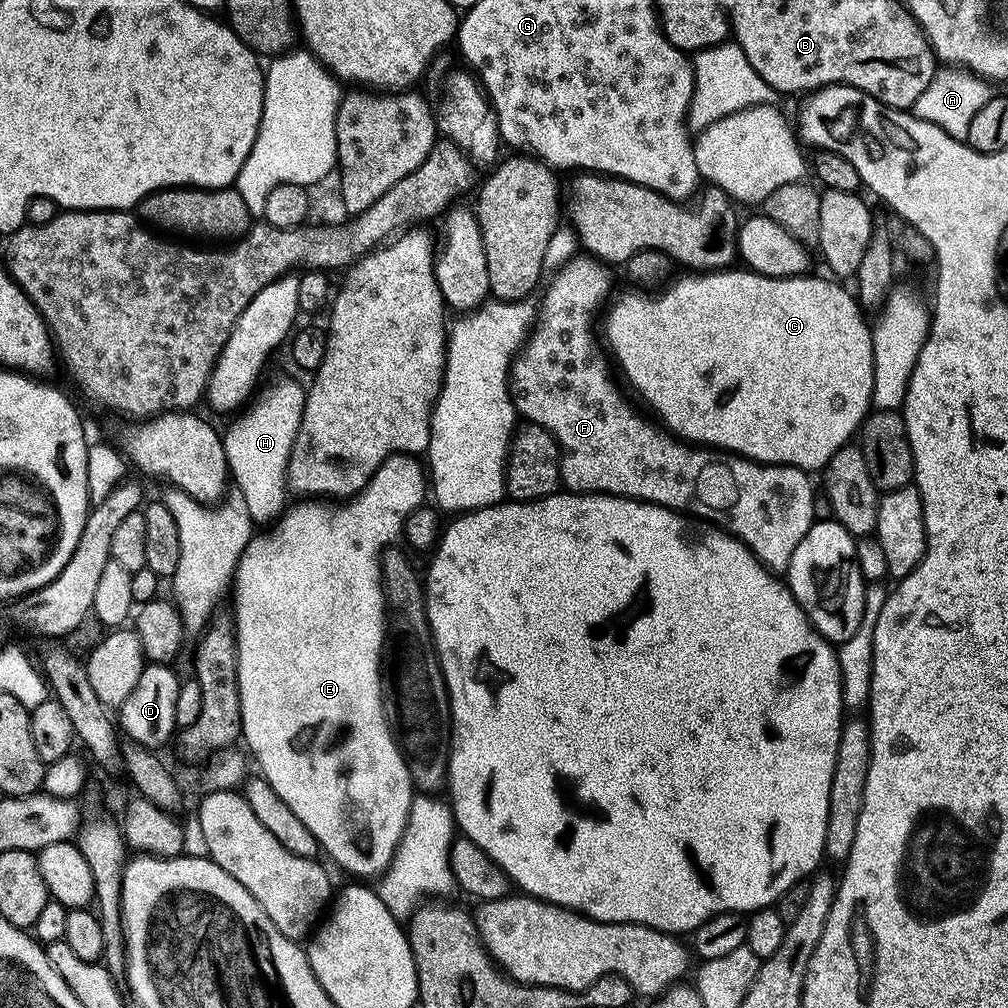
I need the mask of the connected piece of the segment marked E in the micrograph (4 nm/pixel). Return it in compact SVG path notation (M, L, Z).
M397 454L395 456L387 456L382 462L382 466L378 468L375 474L372 475L370 482L365 486L362 491L356 493L355 496L351 497L347 502L340 502L337 508L331 508L331 503L328 502L296 502L296 504L287 509L269 527L269 532L253 535L252 540L246 546L243 553L240 555L240 560L236 563L236 571L234 573L234 579L230 585L230 598L236 603L234 607L234 623L236 625L236 661L238 662L238 668L236 673L238 674L238 694L240 695L240 705L242 706L242 726L244 731L242 733L243 743L248 743L247 751L250 753L251 759L260 767L259 775L266 782L270 782L270 786L274 786L274 794L278 794L278 798L282 798L282 802L286 802L286 806L290 806L290 810L294 810L294 814L298 814L298 818L302 818L302 826L308 827L310 834L314 834L314 838L319 842L323 855L328 855L334 863L340 868L345 868L349 872L349 877L352 878L364 878L360 876L373 876L373 878L379 877L386 869L388 864L392 861L392 855L394 850L398 846L398 842L402 838L404 828L408 824L408 815L410 814L410 806L412 805L412 798L414 795L414 789L412 787L412 779L410 778L410 770L408 769L407 762L404 761L404 752L396 745L396 740L392 737L392 732L388 729L388 720L384 717L384 700L380 697L380 651L386 648L386 636L384 640L384 628L386 629L386 601L384 598L384 585L380 578L380 557L385 551L386 546L391 545L393 542L401 539L404 531L404 523L406 518L414 510L418 510L425 503L424 492L426 496L426 468L423 463L420 464L415 455L412 454Z

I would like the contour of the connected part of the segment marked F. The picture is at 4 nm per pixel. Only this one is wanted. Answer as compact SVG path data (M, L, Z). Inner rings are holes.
M565 264L553 276L556 277L545 290L544 301L538 304L538 319L526 346L516 353L516 359L512 362L508 386L517 413L523 419L525 416L525 421L546 429L560 448L563 487L577 494L629 496L631 500L644 500L648 504L699 518L737 536L769 570L776 574L783 573L790 558L794 558L794 550L798 550L798 542L806 538L816 520L814 504L818 492L812 489L812 480L808 477L811 475L805 469L789 464L760 464L734 452L693 446L669 434L659 423L651 419L643 420L624 401L619 386L612 381L613 369L601 345L597 343L593 348L580 348L580 302L584 306L602 304L599 301L590 302L590 288L576 288L576 284L568 284L568 280L576 280L576 264Z

